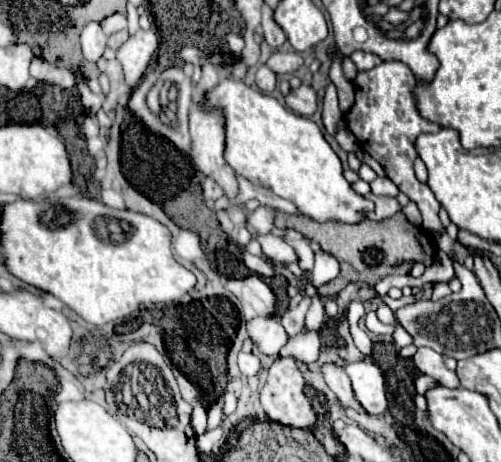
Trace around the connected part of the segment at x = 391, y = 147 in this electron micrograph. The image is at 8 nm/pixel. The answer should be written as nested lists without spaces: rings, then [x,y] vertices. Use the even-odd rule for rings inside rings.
[[[382,61],[370,71],[358,71],[352,83],[356,101],[352,109],[344,113],[348,131],[358,139],[360,147],[384,167],[386,175],[398,185],[398,189],[418,205],[424,219],[422,227],[432,231],[444,231],[438,221],[438,211],[440,211],[438,199],[432,195],[430,187],[420,183],[414,175],[414,161],[418,157],[414,151],[414,139],[422,133],[440,131],[436,123],[420,117],[416,109],[416,101],[412,95],[412,89],[416,85],[414,73],[402,61]]]

